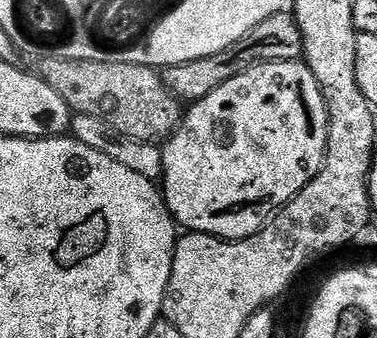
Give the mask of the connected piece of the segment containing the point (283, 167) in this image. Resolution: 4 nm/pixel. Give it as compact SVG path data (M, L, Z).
M306 62L294 63L262 63L256 67L245 69L245 73L237 73L233 81L225 81L218 89L213 89L209 97L201 97L201 101L190 104L174 135L166 140L163 147L163 178L161 190L167 208L171 211L171 218L180 228L196 235L212 235L218 239L244 239L260 231L267 220L284 207L292 197L323 168L323 158L327 156L327 134L329 133L329 113L325 105L325 97L321 93L321 85L317 85L317 77L306 65Z

